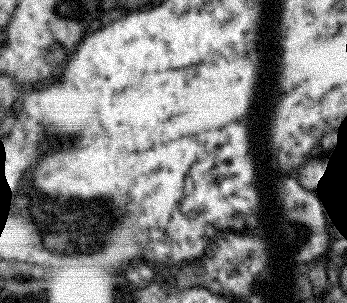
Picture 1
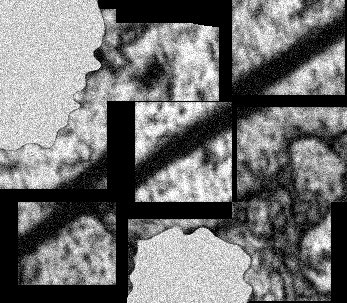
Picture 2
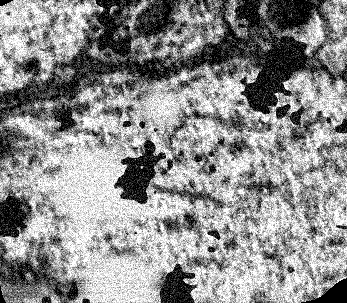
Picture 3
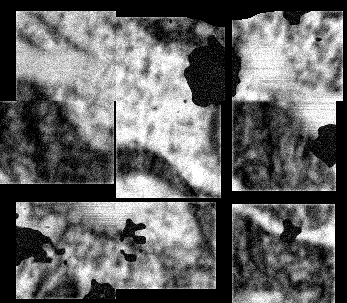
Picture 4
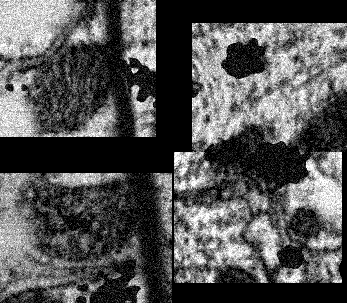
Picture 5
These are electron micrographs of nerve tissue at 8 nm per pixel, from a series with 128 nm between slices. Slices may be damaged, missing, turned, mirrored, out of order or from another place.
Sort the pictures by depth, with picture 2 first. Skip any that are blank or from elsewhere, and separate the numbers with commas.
2, 3, 1, 5, 4

